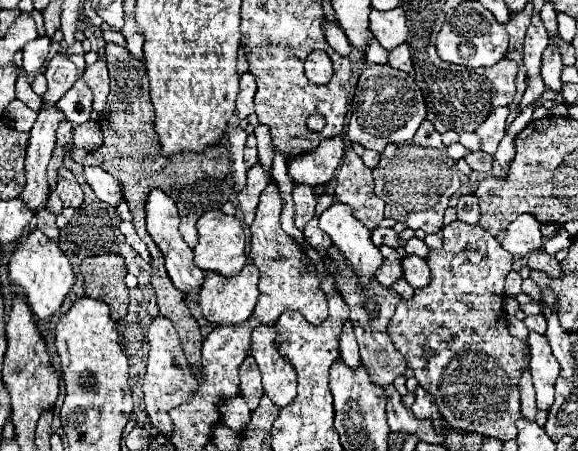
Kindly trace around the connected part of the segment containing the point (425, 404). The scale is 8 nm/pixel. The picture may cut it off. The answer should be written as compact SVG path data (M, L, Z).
M417 386L417 390L415 390L415 404L411 406L411 410L413 410L413 414L417 418L429 418L429 420L437 422L437 430L443 430L443 418L441 418L439 410L437 410L437 406L433 402L433 396L425 388Z

